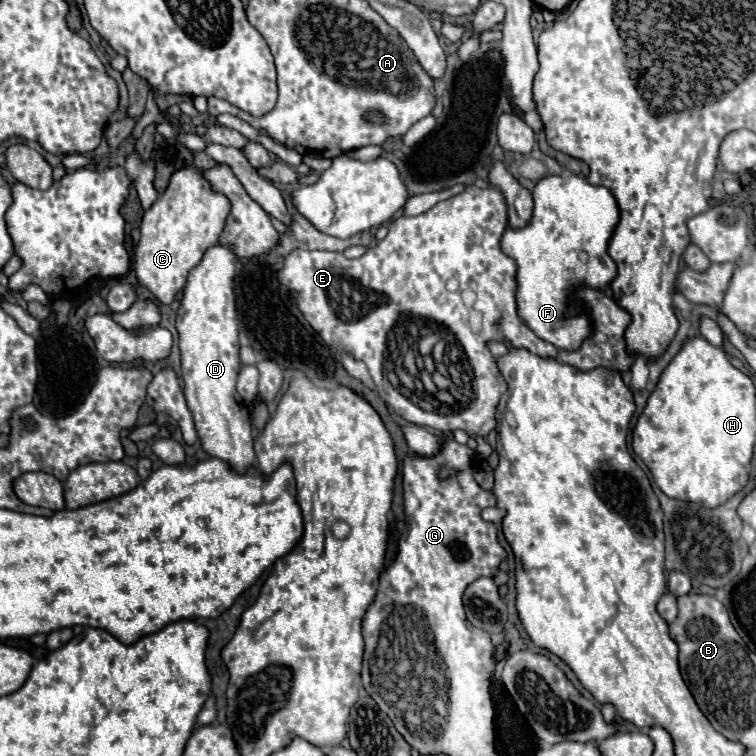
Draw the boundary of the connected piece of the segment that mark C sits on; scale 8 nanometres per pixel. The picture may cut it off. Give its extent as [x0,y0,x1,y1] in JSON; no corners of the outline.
[133,168,231,304]

